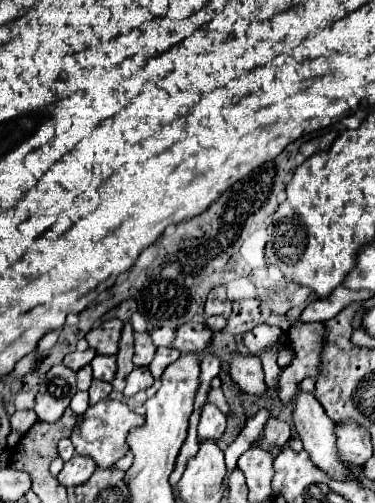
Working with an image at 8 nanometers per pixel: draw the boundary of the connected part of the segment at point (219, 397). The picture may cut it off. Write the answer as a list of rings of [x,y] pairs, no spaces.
[[[210,389],[210,393],[208,393],[208,401],[214,403],[224,415],[230,415],[230,407],[228,407],[228,403],[226,403],[222,389]]]

